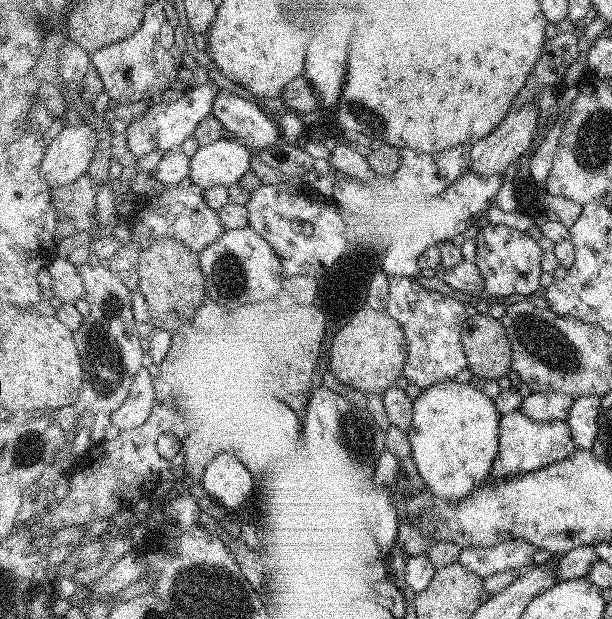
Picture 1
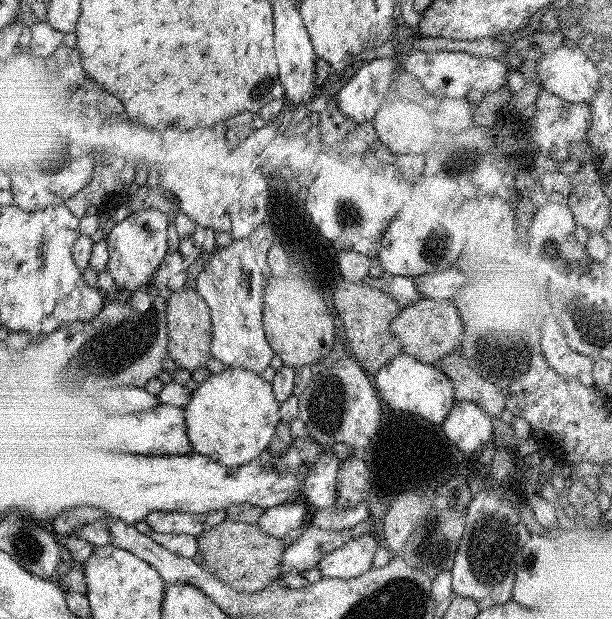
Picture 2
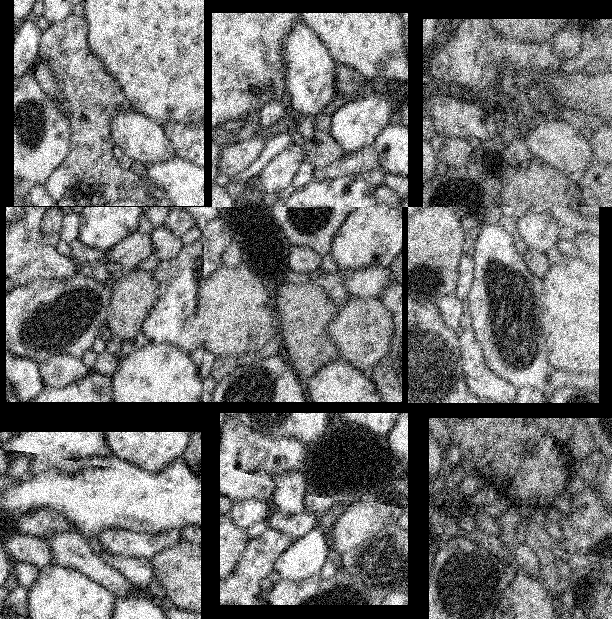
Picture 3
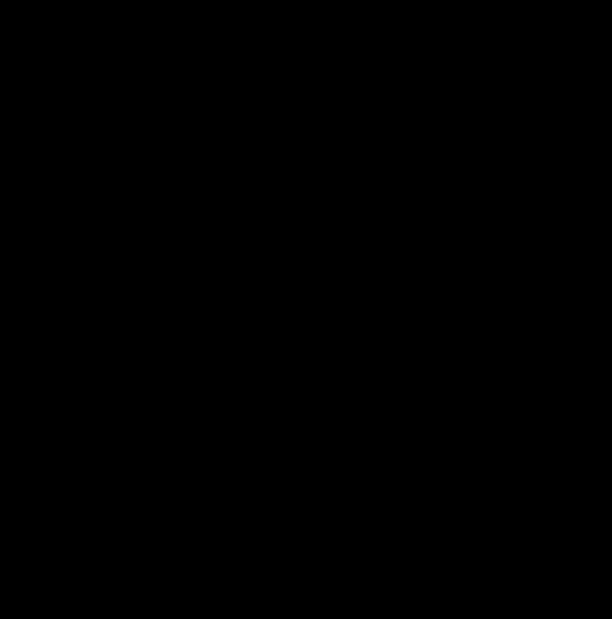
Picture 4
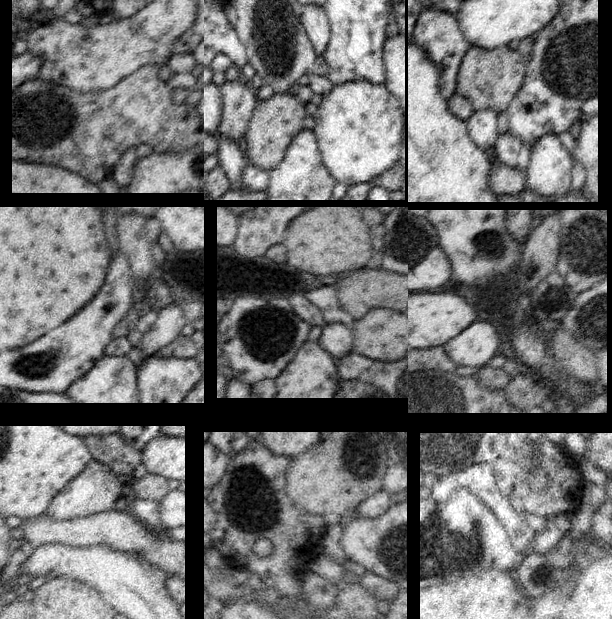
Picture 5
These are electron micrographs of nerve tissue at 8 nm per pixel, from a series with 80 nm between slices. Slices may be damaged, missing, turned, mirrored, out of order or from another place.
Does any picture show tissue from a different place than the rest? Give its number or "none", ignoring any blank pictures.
none

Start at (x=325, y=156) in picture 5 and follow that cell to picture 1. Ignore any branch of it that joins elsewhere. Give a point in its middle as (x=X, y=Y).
(x=453, y=438)

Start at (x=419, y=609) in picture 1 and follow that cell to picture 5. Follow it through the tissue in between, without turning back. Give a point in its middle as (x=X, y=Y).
(x=493, y=77)

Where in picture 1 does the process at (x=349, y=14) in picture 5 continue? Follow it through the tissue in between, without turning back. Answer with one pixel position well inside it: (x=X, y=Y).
(x=524, y=446)

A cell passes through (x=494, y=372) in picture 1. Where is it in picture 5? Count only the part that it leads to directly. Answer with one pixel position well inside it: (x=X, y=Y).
(x=273, y=126)

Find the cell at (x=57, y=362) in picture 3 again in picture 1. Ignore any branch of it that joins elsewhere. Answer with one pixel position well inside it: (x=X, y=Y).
(x=554, y=406)

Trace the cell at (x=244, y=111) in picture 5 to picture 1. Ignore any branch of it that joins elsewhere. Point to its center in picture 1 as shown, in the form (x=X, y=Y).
(x=463, y=277)

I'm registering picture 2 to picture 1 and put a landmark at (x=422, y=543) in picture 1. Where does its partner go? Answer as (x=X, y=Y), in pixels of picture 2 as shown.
(x=276, y=498)

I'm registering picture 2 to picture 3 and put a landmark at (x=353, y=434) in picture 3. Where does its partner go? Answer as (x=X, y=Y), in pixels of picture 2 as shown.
(x=404, y=426)

